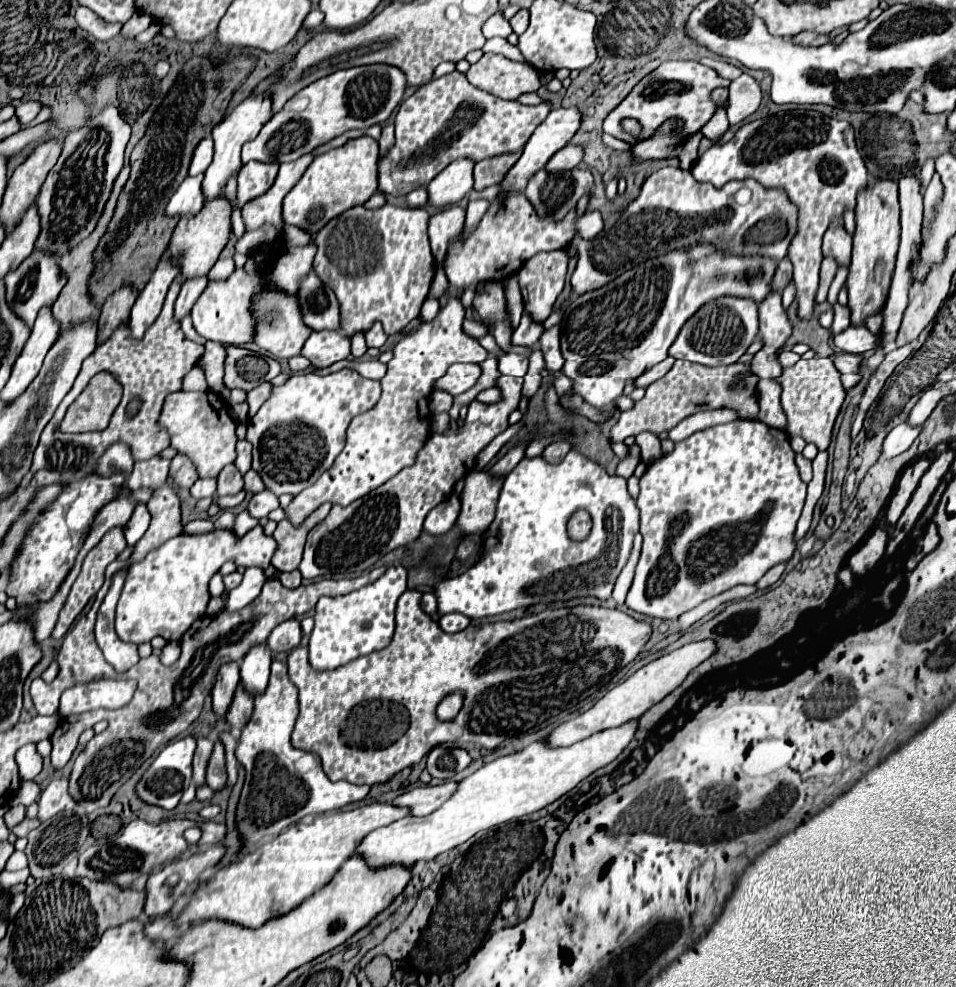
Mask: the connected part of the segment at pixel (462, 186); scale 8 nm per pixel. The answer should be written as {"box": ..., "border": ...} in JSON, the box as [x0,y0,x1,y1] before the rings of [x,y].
{"box":[427,159,473,207],"border":[[[457,159],[445,167],[427,187],[429,205],[447,207],[459,203],[473,189],[473,161]]]}

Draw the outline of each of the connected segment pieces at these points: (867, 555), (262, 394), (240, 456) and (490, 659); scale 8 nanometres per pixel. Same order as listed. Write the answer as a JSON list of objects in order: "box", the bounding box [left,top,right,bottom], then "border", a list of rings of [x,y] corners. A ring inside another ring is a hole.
[{"box":[849,527,887,577],"border":[[[877,527],[865,541],[863,545],[859,545],[853,555],[849,557],[849,569],[853,571],[855,577],[863,577],[867,575],[877,561],[881,559],[881,555],[885,553],[885,545],[887,545],[887,529],[885,527]]]},{"box":[247,381,273,417],"border":[[[263,381],[261,385],[257,385],[257,389],[253,389],[253,391],[249,391],[249,393],[247,393],[249,417],[253,417],[253,415],[257,413],[257,409],[259,409],[267,399],[269,399],[271,391],[273,391],[273,385],[271,385],[269,381]]]},{"box":[235,441,251,475],"border":[[[239,441],[237,443],[237,459],[235,459],[237,469],[245,475],[251,469],[251,445],[249,441]]]},{"box":[287,591,651,785],"border":[[[405,591],[405,593],[403,593],[403,595],[401,595],[401,597],[399,597],[399,601],[397,601],[397,627],[395,627],[395,635],[393,635],[393,641],[391,641],[391,643],[389,643],[389,647],[385,647],[385,649],[381,649],[381,651],[375,651],[375,653],[369,653],[369,655],[365,655],[365,657],[359,657],[359,659],[355,659],[355,661],[351,661],[351,663],[347,663],[347,665],[343,665],[343,667],[337,667],[337,669],[335,669],[335,671],[323,671],[323,673],[319,673],[319,671],[315,671],[315,669],[311,669],[311,667],[309,667],[309,659],[307,659],[307,647],[297,647],[297,649],[293,649],[293,651],[291,651],[291,653],[289,653],[289,659],[287,659],[287,671],[289,671],[289,679],[291,679],[291,681],[293,681],[293,685],[295,685],[295,687],[297,687],[297,689],[299,689],[299,717],[297,717],[297,723],[295,723],[295,729],[293,729],[293,735],[291,735],[291,741],[293,741],[293,745],[295,745],[295,747],[297,747],[297,749],[303,749],[303,751],[313,751],[313,753],[317,753],[317,755],[319,755],[319,757],[321,757],[321,763],[323,763],[323,771],[325,771],[325,773],[327,773],[327,777],[329,777],[329,779],[331,779],[331,781],[339,781],[339,779],[345,779],[345,781],[349,781],[349,783],[353,783],[353,785],[363,785],[363,783],[365,783],[365,785],[373,785],[373,783],[383,783],[383,781],[387,781],[387,779],[391,779],[391,777],[393,777],[393,775],[395,775],[395,773],[399,773],[399,771],[401,771],[401,769],[405,769],[405,767],[411,767],[411,765],[415,765],[415,763],[419,763],[419,761],[421,761],[421,759],[423,759],[423,757],[425,757],[425,755],[427,755],[427,753],[429,753],[429,751],[431,751],[431,749],[433,749],[433,747],[435,747],[435,746],[436,746],[436,745],[439,745],[439,743],[447,743],[447,741],[451,741],[451,743],[453,743],[453,741],[455,741],[455,743],[457,743],[457,741],[459,741],[459,743],[475,743],[475,741],[477,741],[477,743],[481,743],[481,745],[483,745],[483,747],[487,747],[487,749],[495,749],[495,747],[499,747],[499,745],[501,745],[501,743],[503,743],[503,741],[505,741],[505,739],[507,739],[507,737],[513,737],[513,735],[517,735],[517,733],[523,733],[523,731],[529,731],[529,729],[533,729],[533,727],[535,727],[535,725],[539,725],[539,723],[543,723],[543,721],[547,721],[547,719],[551,719],[551,717],[555,717],[555,715],[559,715],[559,713],[561,713],[561,711],[565,711],[565,709],[571,709],[571,707],[575,707],[575,705],[577,705],[577,703],[579,703],[579,701],[583,701],[583,699],[587,699],[587,697],[589,697],[589,695],[593,695],[593,693],[595,693],[595,691],[597,691],[597,689],[599,689],[599,687],[603,687],[603,685],[607,685],[607,683],[609,683],[609,681],[611,681],[611,677],[613,677],[613,675],[615,675],[615,673],[617,673],[617,671],[619,671],[619,669],[623,669],[623,667],[625,667],[625,665],[629,665],[629,663],[631,663],[631,661],[633,661],[633,659],[635,659],[635,657],[637,657],[637,655],[639,655],[639,653],[641,653],[641,649],[643,649],[643,645],[645,645],[645,643],[647,643],[647,639],[649,639],[649,635],[651,635],[651,625],[647,625],[647,623],[643,623],[643,621],[637,621],[637,619],[633,619],[633,617],[629,617],[629,615],[625,615],[625,613],[621,613],[621,611],[617,611],[617,609],[605,609],[605,607],[587,607],[587,605],[579,605],[579,607],[571,607],[571,609],[569,609],[569,607],[565,607],[565,609],[547,609],[547,611],[543,611],[543,613],[537,613],[537,615],[529,615],[529,617],[521,617],[521,619],[513,619],[513,621],[495,621],[495,623],[489,623],[489,625],[485,625],[485,623],[483,623],[483,625],[469,625],[469,627],[467,627],[467,629],[465,629],[465,631],[459,631],[459,633],[453,633],[453,634],[449,634],[449,633],[445,633],[445,631],[443,631],[443,629],[441,629],[441,627],[439,627],[439,623],[437,623],[437,621],[433,621],[433,619],[431,619],[431,615],[427,615],[427,613],[425,613],[425,611],[423,611],[423,607],[421,607],[421,597],[423,597],[423,593],[421,593],[421,591]],[[503,683],[505,683],[505,693],[509,693],[509,689],[511,689],[511,691],[513,691],[513,697],[509,697],[509,701],[507,701],[507,699],[505,699],[505,703],[503,703],[503,707],[499,707],[499,709],[493,709],[493,703],[491,703],[491,701],[493,701],[493,699],[491,699],[491,697],[489,697],[489,695],[491,695],[491,693],[493,693],[493,689],[495,689],[495,687],[499,687],[499,685],[503,685]],[[453,691],[461,691],[461,693],[465,693],[465,705],[463,705],[463,709],[461,709],[461,711],[459,711],[459,715],[457,715],[457,717],[455,717],[455,719],[453,719],[453,721],[449,721],[449,723],[441,723],[441,721],[439,721],[439,719],[437,719],[437,717],[435,717],[435,707],[437,707],[437,703],[439,703],[439,701],[441,701],[441,699],[443,699],[443,697],[445,697],[445,695],[447,695],[447,693],[453,693]],[[475,705],[477,705],[477,707],[483,707],[483,711],[481,711],[481,713],[477,713],[477,721],[473,721],[473,713],[475,713]]]}]

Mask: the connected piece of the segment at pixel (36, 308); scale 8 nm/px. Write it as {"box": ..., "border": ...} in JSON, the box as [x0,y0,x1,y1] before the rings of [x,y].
{"box":[5,251,65,327],"border":[[[33,251],[15,271],[11,271],[7,277],[5,277],[5,299],[7,299],[7,305],[9,309],[25,321],[27,327],[33,327],[33,321],[37,319],[37,313],[45,307],[45,305],[53,305],[57,301],[57,295],[59,291],[63,289],[65,285],[65,277],[61,275],[59,267],[57,267],[57,261],[51,253],[41,253],[41,251]]]}

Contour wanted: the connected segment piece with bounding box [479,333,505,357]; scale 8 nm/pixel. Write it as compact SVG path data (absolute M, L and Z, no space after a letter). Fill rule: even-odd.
M489 333L489 335L485 335L485 337L481 337L479 339L479 343L489 351L489 353L493 353L493 357L501 357L505 351L497 345L497 341L495 341L495 337Z

